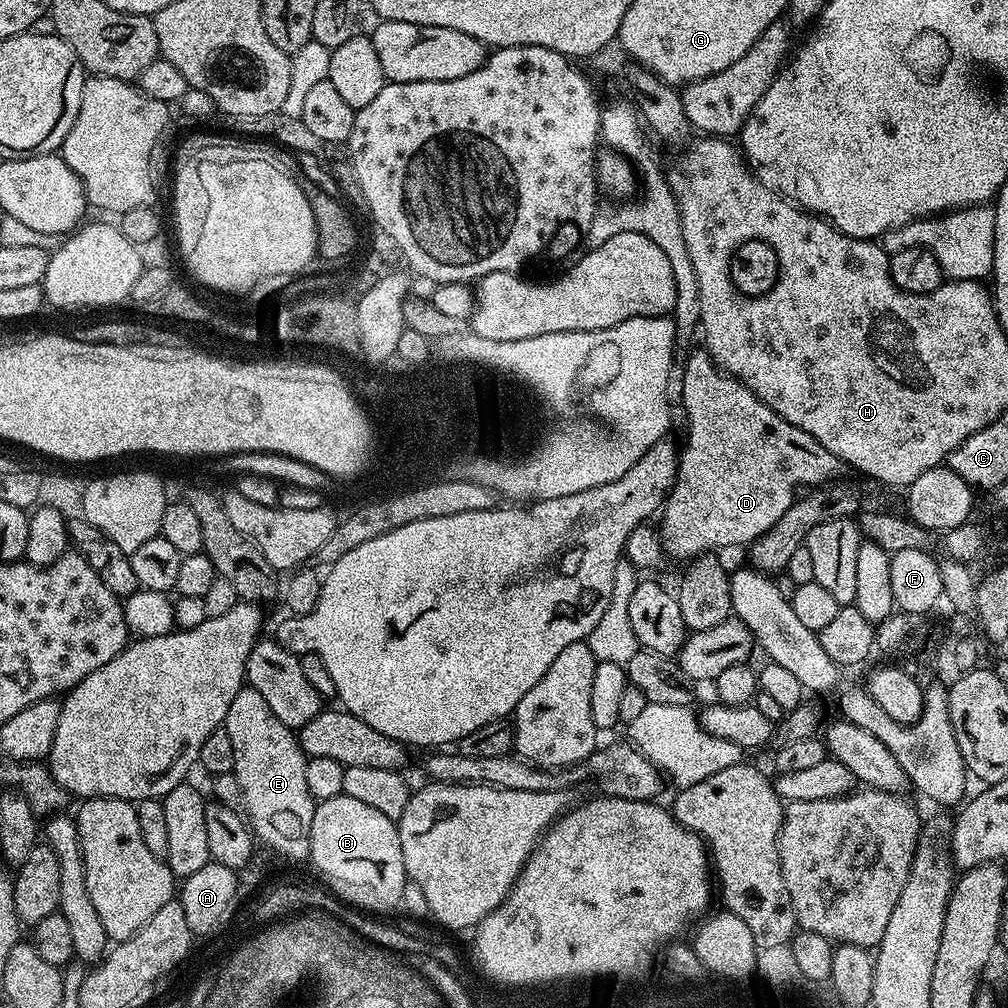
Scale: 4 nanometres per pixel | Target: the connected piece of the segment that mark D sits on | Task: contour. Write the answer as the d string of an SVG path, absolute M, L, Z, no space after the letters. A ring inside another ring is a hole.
M699 351L694 353L684 364L684 381L680 384L680 396L684 399L684 412L688 415L688 437L684 440L684 448L682 444L678 452L680 467L676 470L676 484L672 491L668 493L668 498L664 501L663 509L658 516L658 519L660 519L660 524L658 523L660 545L664 547L665 553L671 559L673 556L676 560L685 559L684 561L701 554L715 553L717 551L715 548L724 548L727 544L751 545L753 540L758 539L762 534L766 534L766 530L770 530L770 526L774 526L774 522L778 522L778 518L782 518L782 514L786 514L786 510L792 505L792 501L797 499L798 491L796 492L796 487L799 484L812 484L808 486L827 485L839 477L836 475L839 474L840 468L842 469L842 461L834 454L830 454L830 450L826 450L826 446L822 446L822 442L810 438L810 434L806 434L806 430L786 422L786 418L782 418L774 409L766 406L766 402L758 399L743 382L737 380L735 376L729 376L724 369L716 365L707 351Z

